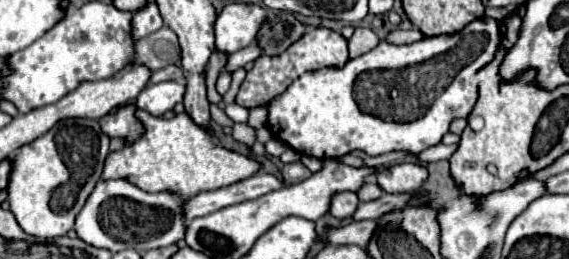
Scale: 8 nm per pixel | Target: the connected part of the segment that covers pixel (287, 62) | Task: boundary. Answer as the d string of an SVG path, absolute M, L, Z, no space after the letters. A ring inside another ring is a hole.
M313 29L309 33L305 33L295 45L291 45L291 49L287 49L287 53L283 53L283 57L259 57L255 61L255 67L247 73L239 95L235 99L235 103L239 103L245 109L253 109L257 105L267 105L271 99L275 99L279 93L283 93L297 77L301 77L307 71L315 71L321 67L343 67L349 59L347 53L347 39L333 31L333 29Z

